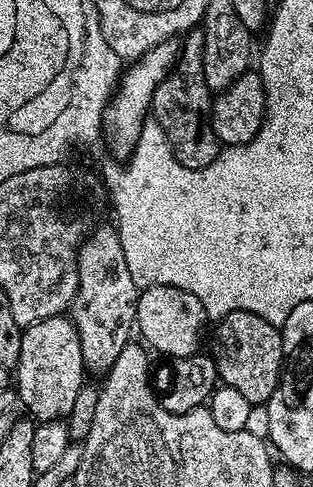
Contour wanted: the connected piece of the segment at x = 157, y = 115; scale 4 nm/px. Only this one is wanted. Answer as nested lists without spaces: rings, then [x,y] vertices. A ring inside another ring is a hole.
[[[197,27],[183,34],[180,54],[176,60],[176,66],[162,79],[152,96],[151,116],[166,131],[168,142],[172,144],[174,155],[178,163],[182,163],[188,169],[204,169],[220,154],[222,148],[220,140],[214,135],[212,126],[213,90],[206,83],[206,71],[204,70],[204,30]]]

